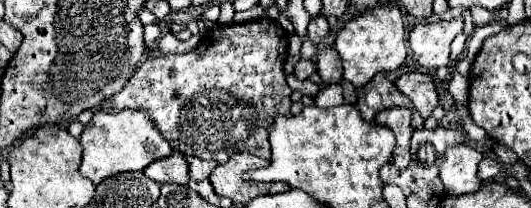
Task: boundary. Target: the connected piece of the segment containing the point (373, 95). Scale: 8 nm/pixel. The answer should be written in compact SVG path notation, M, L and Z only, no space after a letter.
M377 74L377 76L373 76L373 80L365 88L359 90L357 108L361 112L361 116L363 116L363 120L371 122L377 112L381 112L381 110L385 110L389 106L391 108L393 106L411 108L411 112L413 112L413 122L411 122L413 128L415 130L423 128L425 118L415 110L415 106L411 104L411 100L405 94L401 94L395 88L395 84L391 80L387 80L385 74Z

